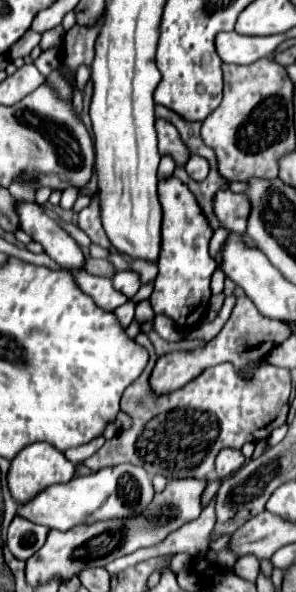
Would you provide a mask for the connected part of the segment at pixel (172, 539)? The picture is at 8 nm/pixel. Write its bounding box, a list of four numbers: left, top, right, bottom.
[106,496,216,574]

